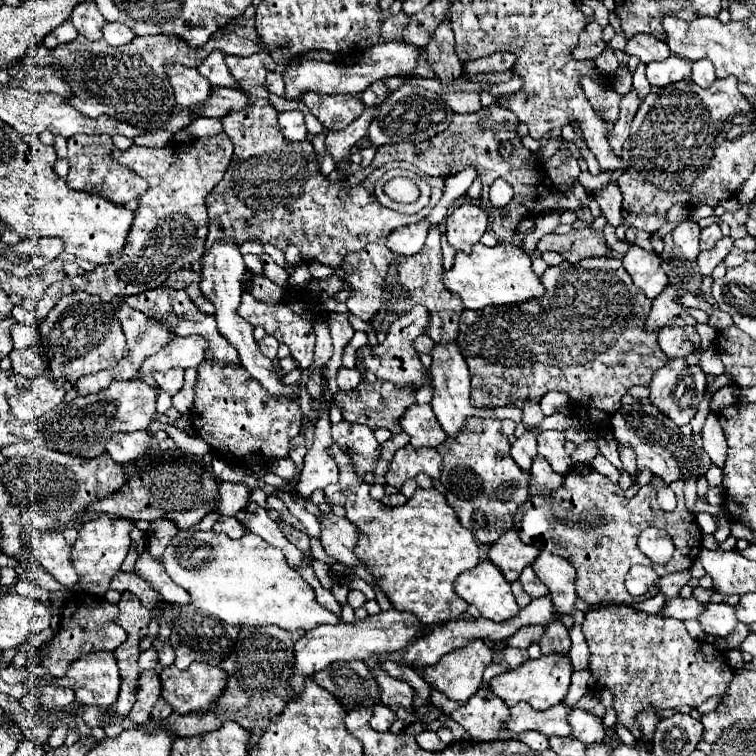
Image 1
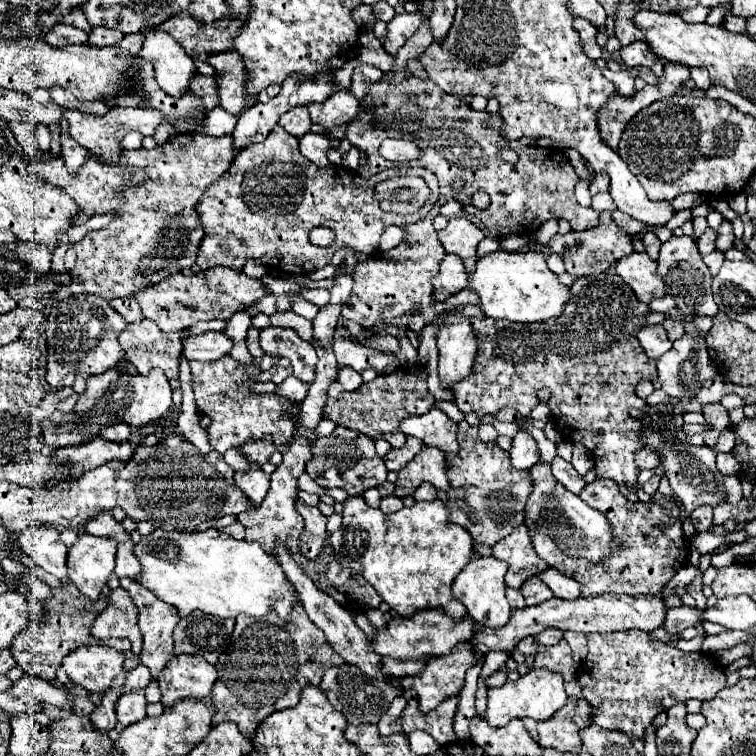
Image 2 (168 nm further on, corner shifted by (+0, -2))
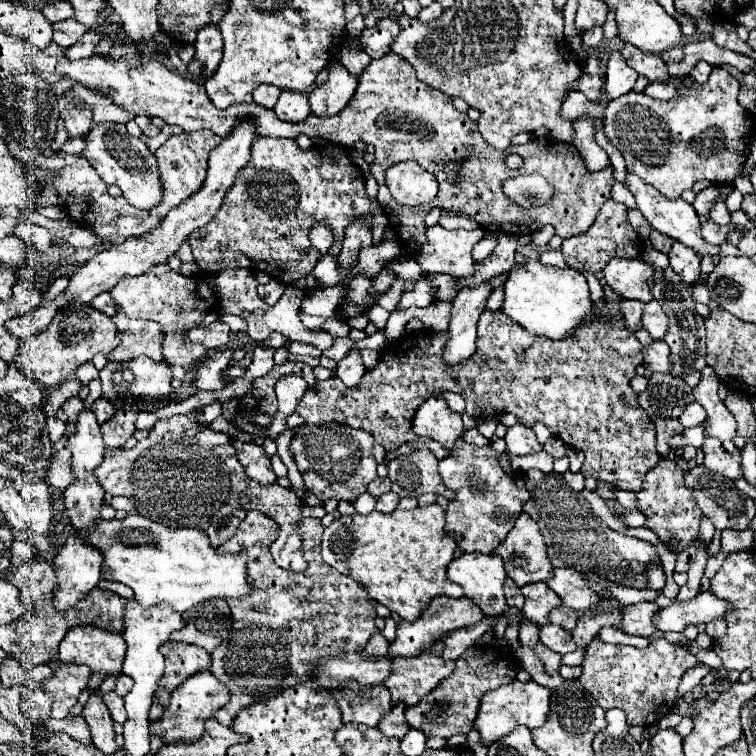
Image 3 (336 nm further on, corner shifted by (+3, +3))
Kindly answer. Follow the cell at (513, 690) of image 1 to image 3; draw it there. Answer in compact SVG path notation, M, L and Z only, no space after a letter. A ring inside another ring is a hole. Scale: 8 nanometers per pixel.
M513 681L513 683L501 685L495 691L489 691L481 699L479 713L477 713L477 719L475 719L475 729L479 731L479 737L481 737L479 741L485 747L491 747L495 741L499 741L501 737L509 735L519 725L525 725L529 729L541 727L545 723L545 719L547 719L549 697L551 697L551 691L541 687L541 685L537 685L535 681L529 681L529 683Z

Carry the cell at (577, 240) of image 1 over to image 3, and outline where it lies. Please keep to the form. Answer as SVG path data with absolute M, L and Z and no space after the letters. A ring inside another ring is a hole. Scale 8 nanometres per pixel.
M607 201L593 227L589 227L589 231L585 235L573 237L573 239L565 239L561 253L565 257L565 263L581 273L599 273L605 269L605 265L615 259L615 257L623 257L623 259L637 259L643 253L643 241L637 235L637 231L631 227L631 223L627 221L627 207L623 203L617 201Z

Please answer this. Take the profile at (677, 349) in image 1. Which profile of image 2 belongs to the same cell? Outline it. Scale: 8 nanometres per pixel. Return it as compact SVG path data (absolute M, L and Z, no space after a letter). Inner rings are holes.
M666 318L662 326L666 328L666 332L668 332L668 338L670 338L670 342L676 342L676 340L680 340L680 336L684 336L684 326L682 326L682 322L678 322L678 320Z

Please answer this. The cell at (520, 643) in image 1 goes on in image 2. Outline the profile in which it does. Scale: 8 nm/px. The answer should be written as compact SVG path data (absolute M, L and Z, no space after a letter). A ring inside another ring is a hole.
M546 628L544 632L540 632L534 640L538 642L538 646L552 646L562 638L562 632L558 628Z

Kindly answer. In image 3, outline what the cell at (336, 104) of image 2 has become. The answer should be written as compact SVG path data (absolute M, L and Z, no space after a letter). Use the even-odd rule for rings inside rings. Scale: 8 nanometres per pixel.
M341 63L329 65L329 79L321 87L315 87L311 91L311 113L313 115L337 115L349 99L353 97L353 91L357 89L357 77L349 75Z

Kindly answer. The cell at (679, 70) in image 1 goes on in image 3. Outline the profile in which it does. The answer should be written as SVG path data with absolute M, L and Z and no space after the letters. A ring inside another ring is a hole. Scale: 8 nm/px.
M615 51L609 61L607 61L607 77L605 77L605 95L607 99L617 99L625 93L631 91L631 87L635 85L637 81L637 73L627 67L623 55L619 51Z

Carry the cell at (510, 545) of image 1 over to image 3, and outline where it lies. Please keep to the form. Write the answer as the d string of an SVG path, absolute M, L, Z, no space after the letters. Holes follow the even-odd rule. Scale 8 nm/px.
M527 513L519 515L507 539L493 553L503 559L505 571L517 587L523 587L525 583L539 583L553 575L543 535Z

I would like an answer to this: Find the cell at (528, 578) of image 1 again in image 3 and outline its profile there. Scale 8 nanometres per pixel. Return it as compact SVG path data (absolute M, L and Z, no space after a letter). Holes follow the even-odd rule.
M529 583L521 587L521 591L525 597L525 607L523 607L525 619L529 619L539 627L549 625L549 613L551 609L561 605L561 599L557 599L557 595L553 595L553 591L549 591L545 583Z

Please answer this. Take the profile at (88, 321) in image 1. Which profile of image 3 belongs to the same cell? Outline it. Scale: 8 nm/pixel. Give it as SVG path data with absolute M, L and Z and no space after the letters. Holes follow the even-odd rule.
M71 307L61 311L57 319L53 319L53 325L47 327L45 333L31 339L27 345L23 343L21 355L19 355L19 367L29 377L35 379L47 387L57 385L65 379L69 379L77 367L91 361L97 353L107 355L119 345L119 335L115 329L115 323L105 313L93 309L93 307Z

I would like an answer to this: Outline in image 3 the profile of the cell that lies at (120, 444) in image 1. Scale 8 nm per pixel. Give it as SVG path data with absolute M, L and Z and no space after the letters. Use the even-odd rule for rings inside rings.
M97 399L93 403L93 413L97 415L97 421L99 423L105 423L105 421L109 421L113 417L115 407L113 407L113 403L109 399Z

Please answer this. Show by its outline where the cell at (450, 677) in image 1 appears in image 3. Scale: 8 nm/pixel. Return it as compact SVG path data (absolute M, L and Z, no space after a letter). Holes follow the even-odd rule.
M421 651L413 657L393 657L391 659L393 671L383 685L391 693L391 703L413 705L423 695L433 691L437 683L451 675L455 663L445 661L439 655L431 655L431 651Z

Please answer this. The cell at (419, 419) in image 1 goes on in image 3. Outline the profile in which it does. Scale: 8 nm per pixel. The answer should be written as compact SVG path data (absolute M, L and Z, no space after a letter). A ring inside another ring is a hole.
M433 395L419 407L413 419L413 431L421 437L439 441L447 451L451 451L465 427L461 415L451 411L441 395Z

